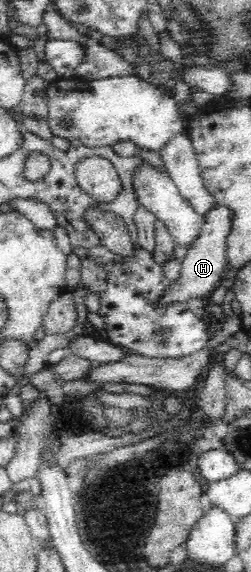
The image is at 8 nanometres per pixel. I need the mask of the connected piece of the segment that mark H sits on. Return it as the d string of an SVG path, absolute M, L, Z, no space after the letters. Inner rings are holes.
M214 203L202 218L204 220L200 234L196 236L196 240L193 241L188 253L182 259L179 280L174 282L168 291L164 292L164 298L160 302L162 305L172 301L186 304L187 300L192 298L208 300L210 292L213 292L227 275L226 248L228 236L233 230L233 211L228 205Z

